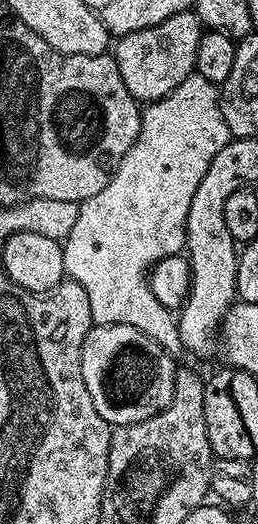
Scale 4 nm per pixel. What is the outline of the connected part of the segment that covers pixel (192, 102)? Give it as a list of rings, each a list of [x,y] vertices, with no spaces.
[[[183,87],[172,91],[166,97],[161,97],[159,101],[149,102],[142,109],[140,135],[136,139],[136,143],[132,143],[128,155],[124,155],[120,159],[118,169],[112,175],[110,182],[104,187],[104,191],[96,191],[96,195],[92,195],[92,199],[79,204],[76,223],[72,223],[72,231],[66,236],[65,242],[62,245],[65,276],[69,280],[80,283],[80,287],[84,287],[84,291],[88,291],[88,307],[92,307],[93,324],[136,327],[140,331],[144,331],[144,335],[148,335],[148,339],[160,343],[160,347],[164,347],[171,355],[177,354],[182,349],[182,340],[180,339],[180,331],[178,330],[178,318],[171,309],[154,300],[148,278],[152,268],[154,268],[154,265],[158,261],[164,260],[166,256],[181,254],[185,250],[186,220],[188,219],[188,207],[192,207],[192,195],[196,191],[196,187],[200,187],[200,179],[204,179],[204,171],[208,171],[208,163],[212,163],[212,159],[216,159],[216,154],[220,152],[220,147],[224,147],[232,139],[228,123],[224,123],[219,90],[214,87],[201,87],[202,89],[190,88]]]

